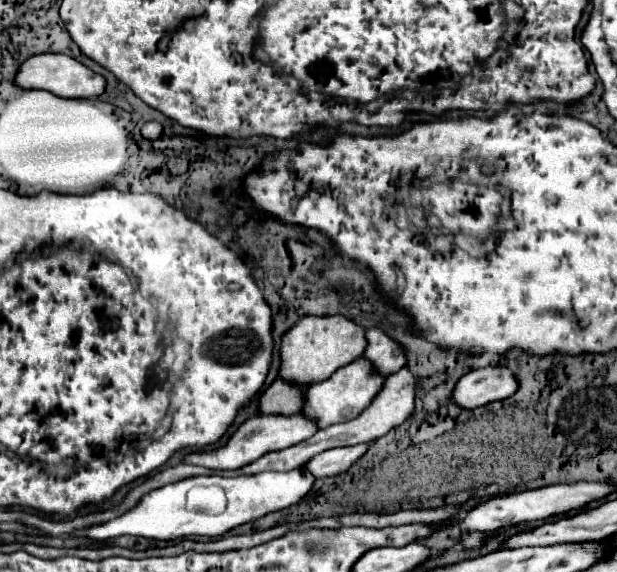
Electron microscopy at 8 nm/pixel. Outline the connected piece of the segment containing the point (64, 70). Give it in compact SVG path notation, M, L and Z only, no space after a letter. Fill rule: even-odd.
M38 54L28 58L28 62L20 66L20 74L16 74L16 84L26 90L48 90L62 98L98 98L106 90L106 78L102 74L92 72L66 54Z

